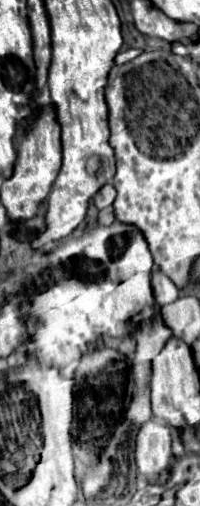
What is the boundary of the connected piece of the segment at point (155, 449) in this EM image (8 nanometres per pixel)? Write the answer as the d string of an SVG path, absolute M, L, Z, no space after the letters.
M146 421L136 437L136 463L138 473L148 483L154 483L158 475L170 465L172 459L172 429L158 421Z

